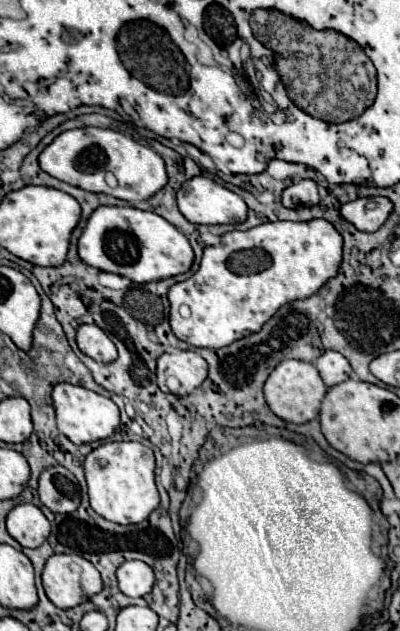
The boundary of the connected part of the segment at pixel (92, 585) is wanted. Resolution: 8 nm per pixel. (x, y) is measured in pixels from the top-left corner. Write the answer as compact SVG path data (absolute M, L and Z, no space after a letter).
M52 555L42 571L42 583L48 599L60 609L76 607L102 589L96 567L78 555Z

